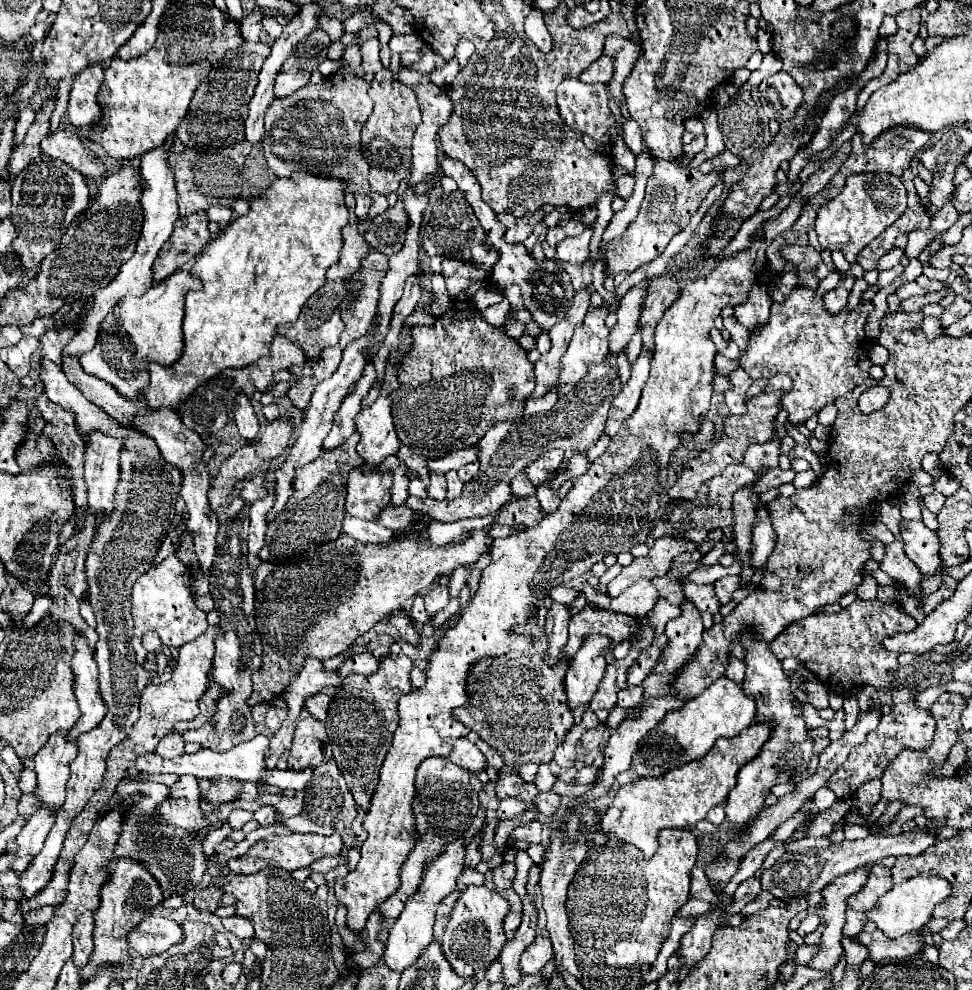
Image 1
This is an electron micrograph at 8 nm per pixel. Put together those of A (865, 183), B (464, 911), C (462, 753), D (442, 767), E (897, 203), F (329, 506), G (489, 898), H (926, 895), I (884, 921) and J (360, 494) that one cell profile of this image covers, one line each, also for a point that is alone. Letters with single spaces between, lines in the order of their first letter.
A E
B G
C
D
F
H I
J

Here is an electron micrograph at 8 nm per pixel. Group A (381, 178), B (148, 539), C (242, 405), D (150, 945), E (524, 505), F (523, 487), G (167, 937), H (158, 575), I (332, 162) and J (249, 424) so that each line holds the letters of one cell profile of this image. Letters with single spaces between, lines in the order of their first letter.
A
B
C J
D G
E
F
H
I

